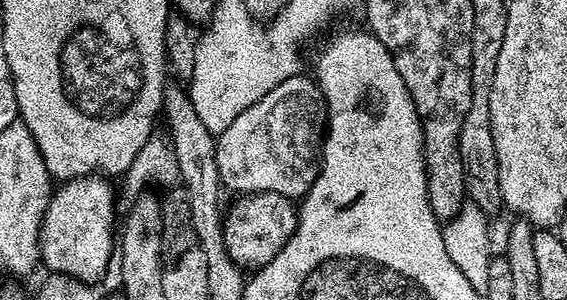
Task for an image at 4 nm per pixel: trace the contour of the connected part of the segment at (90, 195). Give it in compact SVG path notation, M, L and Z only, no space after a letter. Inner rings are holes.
M95 174L67 180L53 189L40 234L40 260L50 267L51 273L87 282L103 279L110 255L116 252L116 228L113 228L116 192L109 183L105 175Z

